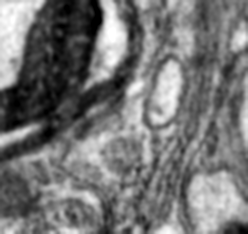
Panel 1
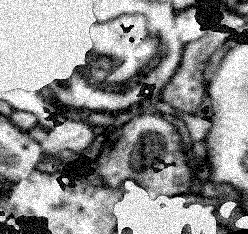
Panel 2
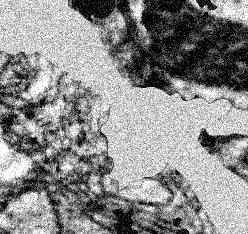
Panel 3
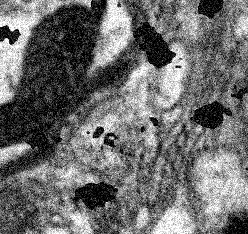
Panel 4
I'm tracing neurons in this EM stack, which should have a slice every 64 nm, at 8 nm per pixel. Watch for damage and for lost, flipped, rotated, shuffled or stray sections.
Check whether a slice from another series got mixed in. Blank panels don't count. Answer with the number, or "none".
2

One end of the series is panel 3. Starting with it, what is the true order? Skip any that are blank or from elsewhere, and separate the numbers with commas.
3, 4, 1

